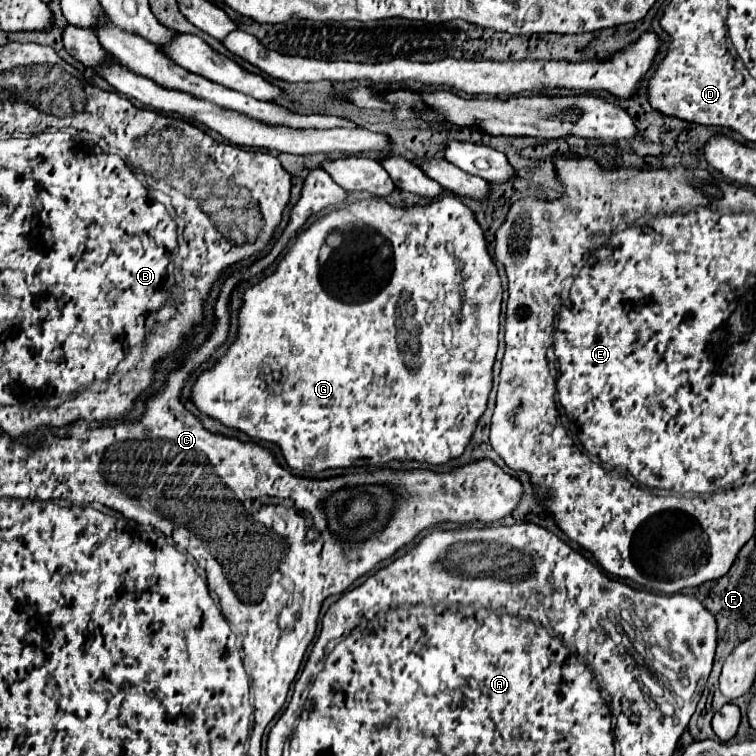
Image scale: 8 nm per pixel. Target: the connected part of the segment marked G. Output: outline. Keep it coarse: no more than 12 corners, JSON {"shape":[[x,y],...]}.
{"shape":[[459,197],[299,231],[191,399],[297,471],[465,451],[501,279]]}

